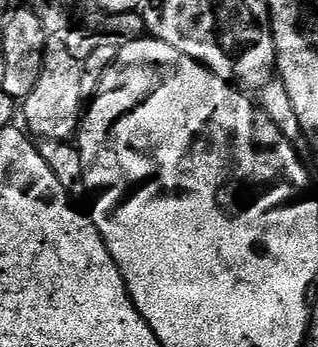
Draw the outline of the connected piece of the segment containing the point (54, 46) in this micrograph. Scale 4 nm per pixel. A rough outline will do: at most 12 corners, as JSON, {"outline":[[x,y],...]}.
{"outline":[[48,40],[41,79],[21,101],[32,138],[78,138],[82,64]]}

